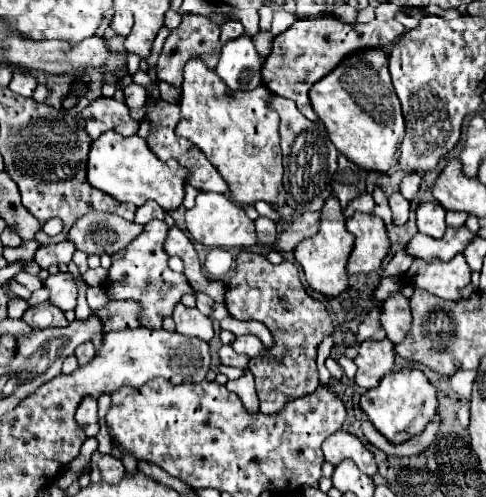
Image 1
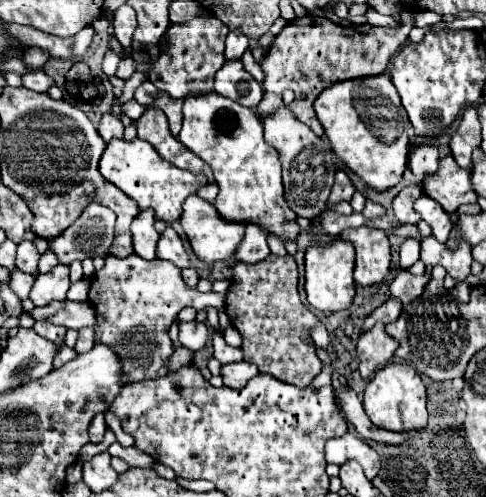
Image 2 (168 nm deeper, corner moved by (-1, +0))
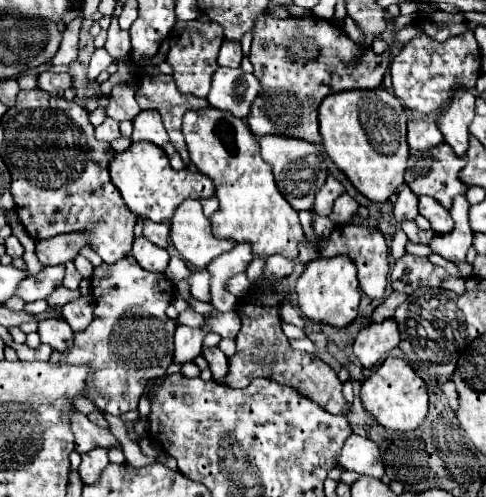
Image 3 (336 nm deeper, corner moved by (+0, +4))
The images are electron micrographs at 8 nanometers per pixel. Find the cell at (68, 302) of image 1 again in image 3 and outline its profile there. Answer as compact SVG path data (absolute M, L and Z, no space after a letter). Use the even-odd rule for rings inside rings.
M45 266L41 274L27 276L15 290L15 296L19 296L23 302L33 302L47 298L57 286L61 286L65 276L65 266Z

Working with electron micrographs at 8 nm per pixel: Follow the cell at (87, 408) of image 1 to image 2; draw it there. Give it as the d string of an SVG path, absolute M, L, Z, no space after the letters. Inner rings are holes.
M96 414L96 418L90 422L90 442L98 444L102 442L104 438L104 432L106 432L106 424L104 424L104 414Z

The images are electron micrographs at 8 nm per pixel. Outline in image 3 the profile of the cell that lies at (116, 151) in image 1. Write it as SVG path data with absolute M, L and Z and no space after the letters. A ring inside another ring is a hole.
M133 142L125 152L115 154L109 172L111 182L121 192L121 198L127 204L127 208L153 222L171 220L177 206L187 198L201 200L211 198L215 194L215 186L213 182L209 182L209 178L191 168L173 170L167 162L167 154L151 142Z

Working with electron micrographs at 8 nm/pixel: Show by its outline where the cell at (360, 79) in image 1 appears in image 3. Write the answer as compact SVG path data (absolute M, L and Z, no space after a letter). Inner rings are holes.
M375 88L327 96L319 106L319 132L327 156L359 194L377 204L383 204L397 194L403 184L409 146L405 108L393 92Z

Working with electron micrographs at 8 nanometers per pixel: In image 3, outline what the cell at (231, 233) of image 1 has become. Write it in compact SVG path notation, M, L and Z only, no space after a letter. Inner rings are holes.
M185 200L171 218L171 244L181 260L195 268L205 268L213 258L229 252L235 244L211 234L211 222L205 218L199 200Z

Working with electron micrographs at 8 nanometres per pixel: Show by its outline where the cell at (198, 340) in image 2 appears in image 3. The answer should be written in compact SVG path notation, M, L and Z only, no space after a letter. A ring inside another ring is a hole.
M177 326L175 330L175 354L173 362L175 364L185 364L191 362L201 354L201 344L203 344L205 332L203 328L189 328L189 326Z

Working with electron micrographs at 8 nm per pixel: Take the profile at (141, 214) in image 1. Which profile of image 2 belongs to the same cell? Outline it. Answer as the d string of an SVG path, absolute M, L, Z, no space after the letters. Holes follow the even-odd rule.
M142 210L132 222L132 238L134 238L134 252L142 258L156 258L156 242L160 238L158 230L154 228L156 216L154 210Z

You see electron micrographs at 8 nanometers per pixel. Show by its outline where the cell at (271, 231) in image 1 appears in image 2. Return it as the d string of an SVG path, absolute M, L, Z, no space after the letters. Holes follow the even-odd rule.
M246 226L246 236L236 250L236 258L240 262L254 264L254 262L264 260L266 256L270 256L266 234L262 234L262 230L258 230L258 226Z

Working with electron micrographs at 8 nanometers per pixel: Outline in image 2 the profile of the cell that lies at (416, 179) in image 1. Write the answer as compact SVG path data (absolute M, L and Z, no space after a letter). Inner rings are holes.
M420 146L410 154L410 170L418 184L422 184L438 168L438 148Z

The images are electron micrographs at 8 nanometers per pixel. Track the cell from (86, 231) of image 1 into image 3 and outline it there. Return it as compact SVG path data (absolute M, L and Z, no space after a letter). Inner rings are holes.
M73 232L49 240L37 240L35 254L43 266L55 266L73 260L83 246L87 246L87 236L83 232Z

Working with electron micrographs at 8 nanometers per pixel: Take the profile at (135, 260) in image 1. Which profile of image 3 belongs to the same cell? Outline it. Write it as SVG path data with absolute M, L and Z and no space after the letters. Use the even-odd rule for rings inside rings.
M131 254L115 264L97 266L91 278L91 286L93 286L93 298L97 302L93 322L85 330L75 332L73 346L63 352L61 362L89 366L91 372L89 378L85 380L85 388L87 388L85 398L89 398L97 410L113 416L121 416L137 408L147 380L163 376L169 364L173 362L173 334L177 324L165 314L167 306L173 300L173 286L165 278L165 274L143 270Z

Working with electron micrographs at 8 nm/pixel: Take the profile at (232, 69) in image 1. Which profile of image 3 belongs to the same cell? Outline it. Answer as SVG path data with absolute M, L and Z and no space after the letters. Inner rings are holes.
M219 68L213 74L207 100L209 106L217 110L225 110L237 118L247 118L259 90L259 80L253 74L247 74L241 68Z

